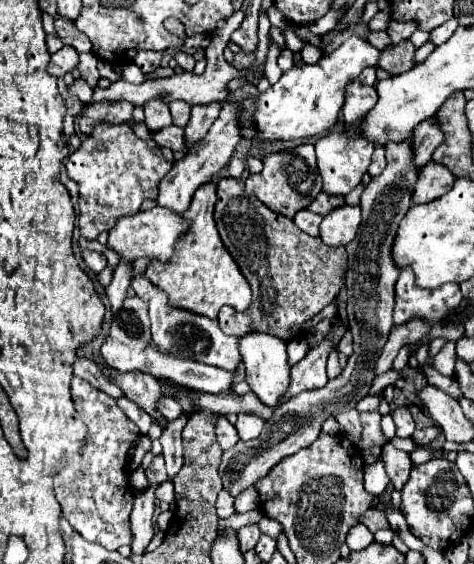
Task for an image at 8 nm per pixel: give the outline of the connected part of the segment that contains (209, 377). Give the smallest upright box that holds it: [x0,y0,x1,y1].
[101,296,237,392]

